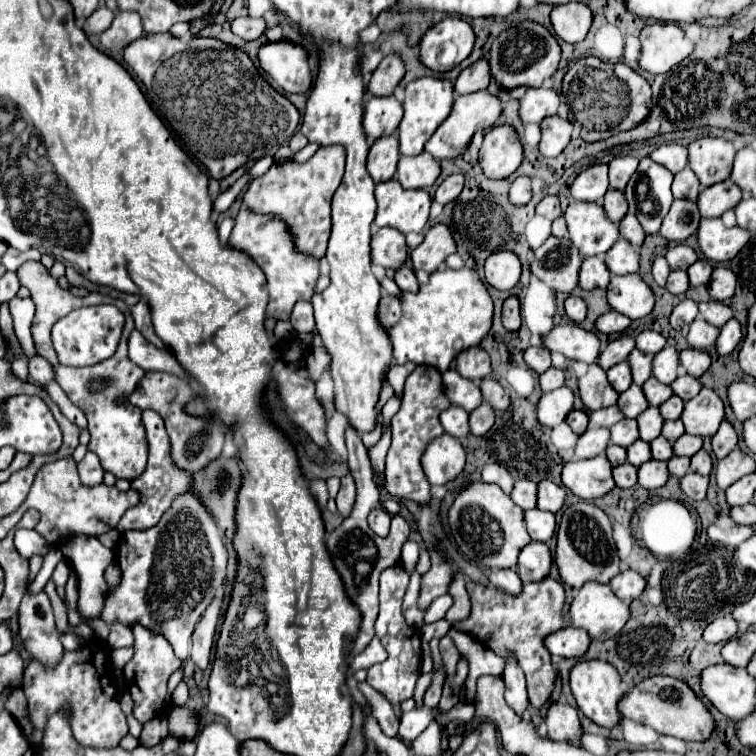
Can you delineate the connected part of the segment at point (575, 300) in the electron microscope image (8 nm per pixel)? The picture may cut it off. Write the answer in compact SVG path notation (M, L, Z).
M575 295L567 297L567 299L565 299L565 313L567 313L567 317L569 317L573 323L581 323L581 321L585 319L585 315L587 315L585 301L583 301L581 297L575 297Z

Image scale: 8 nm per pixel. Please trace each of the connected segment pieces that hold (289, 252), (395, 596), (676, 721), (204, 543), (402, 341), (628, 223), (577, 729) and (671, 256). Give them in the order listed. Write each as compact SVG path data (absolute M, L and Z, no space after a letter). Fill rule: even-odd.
M241 209L233 233L229 237L229 247L247 253L261 271L267 277L267 291L269 291L269 305L267 305L267 317L289 321L291 309L299 299L309 301L315 293L315 283L319 279L319 261L309 259L301 253L293 251L293 239L289 239L289 233L281 221L269 215L257 215L253 211Z
M397 563L381 573L381 591L379 591L379 617L375 621L375 635L379 637L381 645L387 651L387 659L383 663L375 663L367 669L367 683L379 691L395 709L395 715L401 719L401 703L413 697L415 683L419 677L419 663L421 663L421 637L415 627L409 627L401 617L401 601L409 583L409 573Z
M655 675L635 685L627 695L619 699L619 713L627 719L653 727L661 735L673 735L683 741L703 741L713 731L713 719L707 707L695 697L695 693L677 679Z
M195 495L177 497L171 509L161 517L161 521L145 531L125 531L117 545L117 565L121 567L121 585L107 597L103 621L121 621L123 625L139 623L151 631L165 635L175 651L175 655L185 661L189 657L191 633L215 597L217 589L225 581L227 549L223 545L223 533L217 529L213 517L203 509Z
M449 267L429 275L429 281L417 293L403 291L399 297L383 293L377 307L379 325L387 331L397 365L409 361L433 365L439 371L449 369L457 353L479 345L491 329L493 301L473 269L453 271Z
M627 213L625 219L621 219L621 223L619 223L619 233L621 233L621 237L627 239L633 247L639 247L639 245L643 243L643 239L645 239L645 231L641 229L637 217L633 217L631 213Z
M551 703L547 709L547 737L551 737L553 741L577 741L577 737L581 735L581 725L579 725L579 717L577 711L571 705L563 705L563 703Z
M677 245L665 253L665 259L667 259L671 269L683 269L685 271L689 265L693 265L697 261L697 253L687 245Z

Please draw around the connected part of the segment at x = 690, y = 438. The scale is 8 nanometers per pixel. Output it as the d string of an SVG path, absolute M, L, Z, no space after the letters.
M681 435L675 443L673 443L673 453L675 455L685 455L685 457L693 457L703 445L703 439L701 437L695 437L695 435Z

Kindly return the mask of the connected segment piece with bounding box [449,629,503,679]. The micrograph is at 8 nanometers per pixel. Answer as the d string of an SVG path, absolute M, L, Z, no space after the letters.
M451 629L449 637L455 641L457 649L463 653L463 657L469 663L469 675L467 677L477 679L479 675L485 675L485 673L489 673L489 675L501 675L503 659L495 651L491 651L481 641L473 639L471 635L461 633L457 629Z

